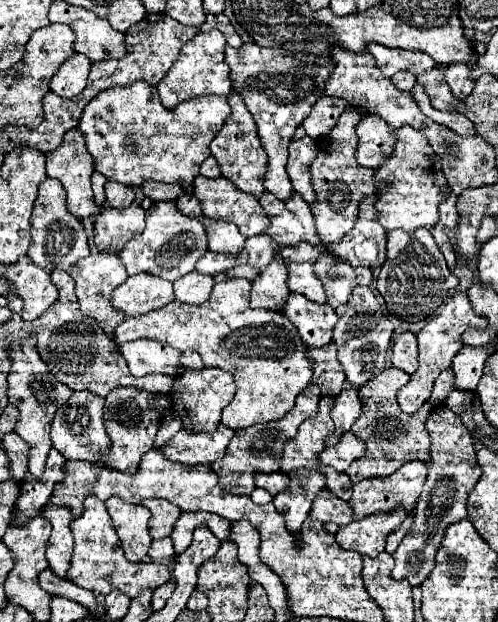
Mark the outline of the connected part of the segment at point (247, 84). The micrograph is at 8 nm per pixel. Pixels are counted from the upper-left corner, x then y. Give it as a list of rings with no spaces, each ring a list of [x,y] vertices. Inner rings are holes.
[[[246,43],[238,49],[226,45],[226,63],[230,67],[232,89],[242,97],[248,111],[252,113],[260,141],[268,153],[268,171],[264,179],[266,191],[274,193],[278,199],[288,199],[292,193],[292,183],[286,173],[286,159],[288,159],[288,145],[294,137],[296,127],[310,115],[312,105],[324,95],[324,83],[334,69],[332,61],[318,55],[304,55],[304,53],[290,53],[278,47],[264,49],[254,43]],[[280,71],[286,75],[286,83],[294,85],[296,89],[280,89]]]

